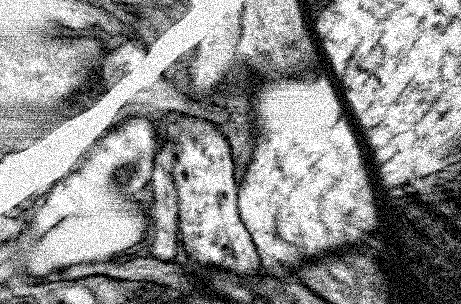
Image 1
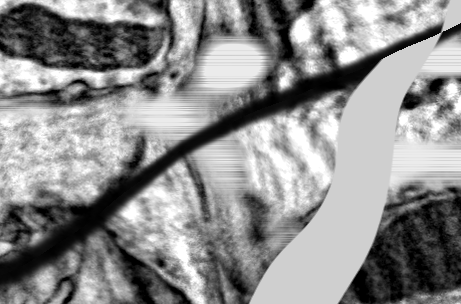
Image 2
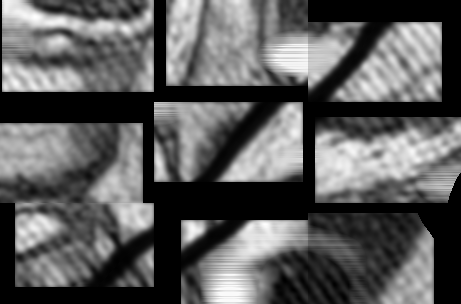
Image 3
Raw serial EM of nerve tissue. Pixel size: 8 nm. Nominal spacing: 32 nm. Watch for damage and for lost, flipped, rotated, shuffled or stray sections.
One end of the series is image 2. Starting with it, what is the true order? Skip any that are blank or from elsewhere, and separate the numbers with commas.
2, 3, 1

